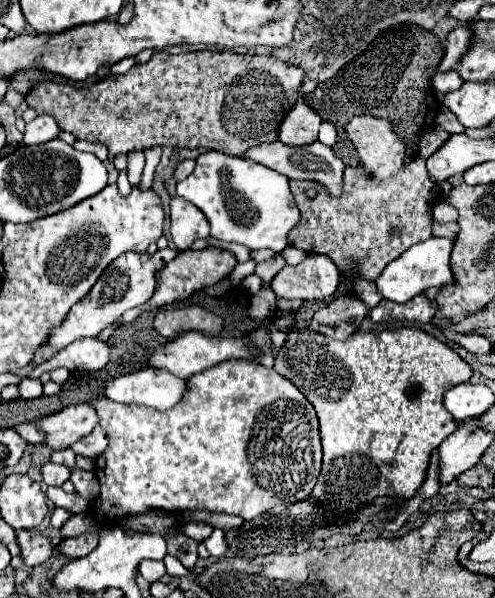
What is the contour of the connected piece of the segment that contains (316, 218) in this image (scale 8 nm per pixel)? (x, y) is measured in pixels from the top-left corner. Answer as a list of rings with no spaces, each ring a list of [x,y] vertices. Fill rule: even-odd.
[[[358,115],[348,123],[346,131],[360,156],[360,165],[346,167],[346,175],[344,175],[346,193],[340,199],[332,199],[328,195],[322,195],[318,187],[314,187],[314,183],[310,181],[290,181],[290,189],[294,193],[302,221],[296,229],[292,229],[288,241],[292,247],[298,247],[306,253],[328,255],[336,263],[336,267],[348,277],[372,281],[382,273],[382,269],[390,261],[402,255],[408,247],[426,241],[432,235],[432,209],[440,201],[440,195],[434,191],[434,181],[426,171],[426,159],[416,157],[412,159],[412,163],[408,165],[404,163],[406,145],[396,135],[392,121],[376,119],[369,115]],[[308,189],[314,189],[316,197],[308,197],[306,195]],[[394,225],[402,227],[398,235],[390,235],[390,227]]]

